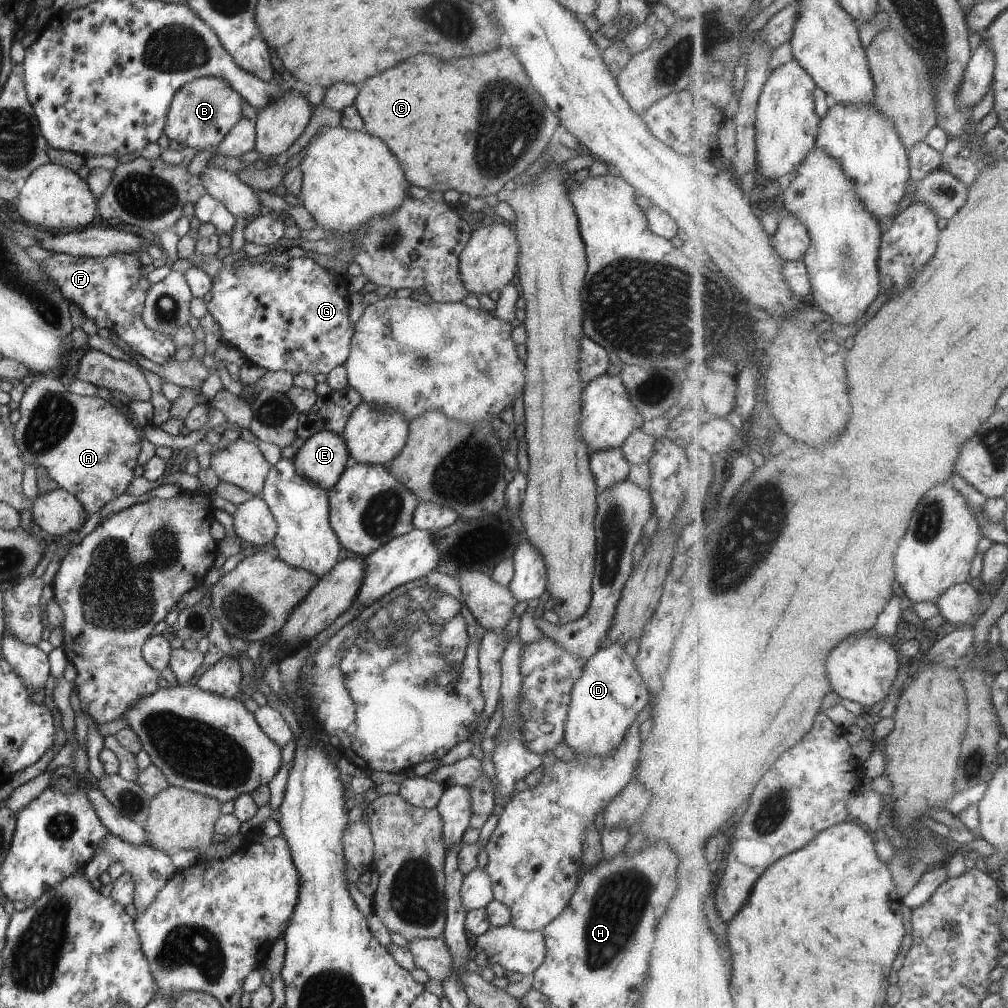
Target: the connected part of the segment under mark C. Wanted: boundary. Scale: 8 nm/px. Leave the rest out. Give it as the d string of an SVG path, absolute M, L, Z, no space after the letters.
M505 42L501 43L499 47L492 51L484 52L480 55L465 57L460 62L449 62L443 64L439 58L435 56L427 56L427 54L417 54L407 58L405 62L397 63L395 66L386 68L380 73L374 74L372 77L366 78L363 84L359 87L357 96L353 99L352 105L359 113L363 121L364 132L371 136L382 140L389 149L389 152L395 156L399 161L404 172L405 180L413 186L424 188L428 191L439 190L445 192L453 189L457 192L468 194L470 198L479 197L480 199L489 196L489 194L496 194L501 190L501 187L507 182L515 178L517 175L527 170L527 166L532 164L537 158L545 153L545 146L551 138L551 134L555 127L560 124L559 119L556 118L555 113L551 112L550 108L544 103L543 97L533 88L526 72L523 70L519 59L514 55L509 45Z

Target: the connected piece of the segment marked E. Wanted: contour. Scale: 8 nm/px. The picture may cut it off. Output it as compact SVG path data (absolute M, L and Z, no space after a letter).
M319 431L304 440L292 463L302 477L329 490L350 463L350 456L341 436Z

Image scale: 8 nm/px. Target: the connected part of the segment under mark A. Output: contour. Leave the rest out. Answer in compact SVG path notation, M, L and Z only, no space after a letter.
M42 375L38 380L31 382L31 384L24 388L23 394L18 401L17 410L19 411L20 417L14 424L13 436L25 465L34 464L35 466L39 465L45 468L51 480L57 483L59 489L63 489L65 492L72 494L81 503L87 516L90 516L94 512L98 512L106 502L109 502L109 500L125 492L127 484L129 484L129 481L134 477L133 467L137 462L142 460L142 455L139 452L140 444L137 438L137 430L135 430L133 424L131 424L129 420L126 420L122 412L117 410L114 405L111 405L111 403L99 397L86 397L70 393L67 387L61 384L59 379L54 379L53 377L48 378L46 375Z

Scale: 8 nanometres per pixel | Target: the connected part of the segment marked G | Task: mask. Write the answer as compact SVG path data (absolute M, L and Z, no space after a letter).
M243 256L238 262L229 258L212 278L206 310L220 327L221 342L242 352L247 363L265 370L287 370L292 375L300 372L326 375L332 368L343 365L350 351L354 324L348 319L347 284L348 277L331 274L311 257L287 259L281 265Z

